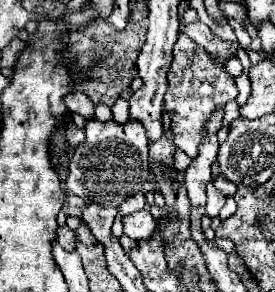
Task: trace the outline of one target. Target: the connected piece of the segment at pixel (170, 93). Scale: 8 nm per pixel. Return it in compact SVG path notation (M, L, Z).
M180 34L174 44L174 60L168 68L166 76L166 94L164 94L164 108L170 114L170 128L174 132L174 146L184 150L190 158L198 156L198 146L208 136L206 120L228 102L236 100L238 88L234 76L226 70L226 66L212 60L204 48L200 48L192 38Z

